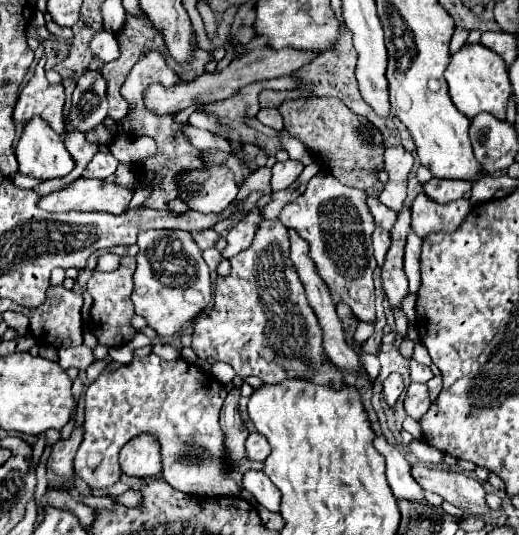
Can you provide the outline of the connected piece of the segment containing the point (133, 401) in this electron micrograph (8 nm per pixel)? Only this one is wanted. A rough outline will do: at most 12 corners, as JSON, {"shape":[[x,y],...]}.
{"shape":[[133,358],[85,392],[75,474],[119,482],[139,434],[193,496],[239,496],[223,384],[183,358]]}

